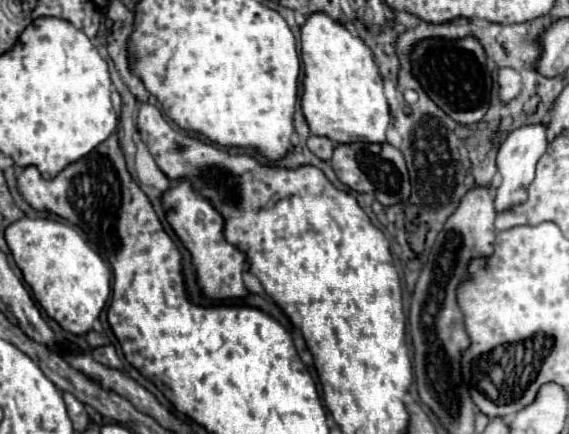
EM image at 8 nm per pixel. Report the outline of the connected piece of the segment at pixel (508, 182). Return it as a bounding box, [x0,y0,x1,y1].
[496,125,546,213]

